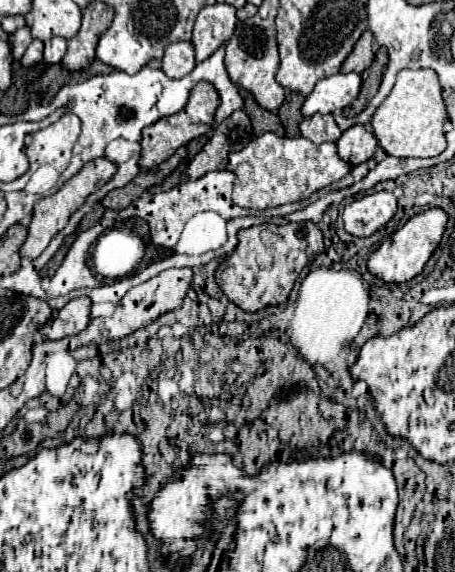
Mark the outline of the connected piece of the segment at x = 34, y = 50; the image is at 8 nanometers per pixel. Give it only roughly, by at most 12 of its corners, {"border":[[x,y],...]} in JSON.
{"border":[[33,39],[21,65],[31,67],[43,57],[43,41]]}

